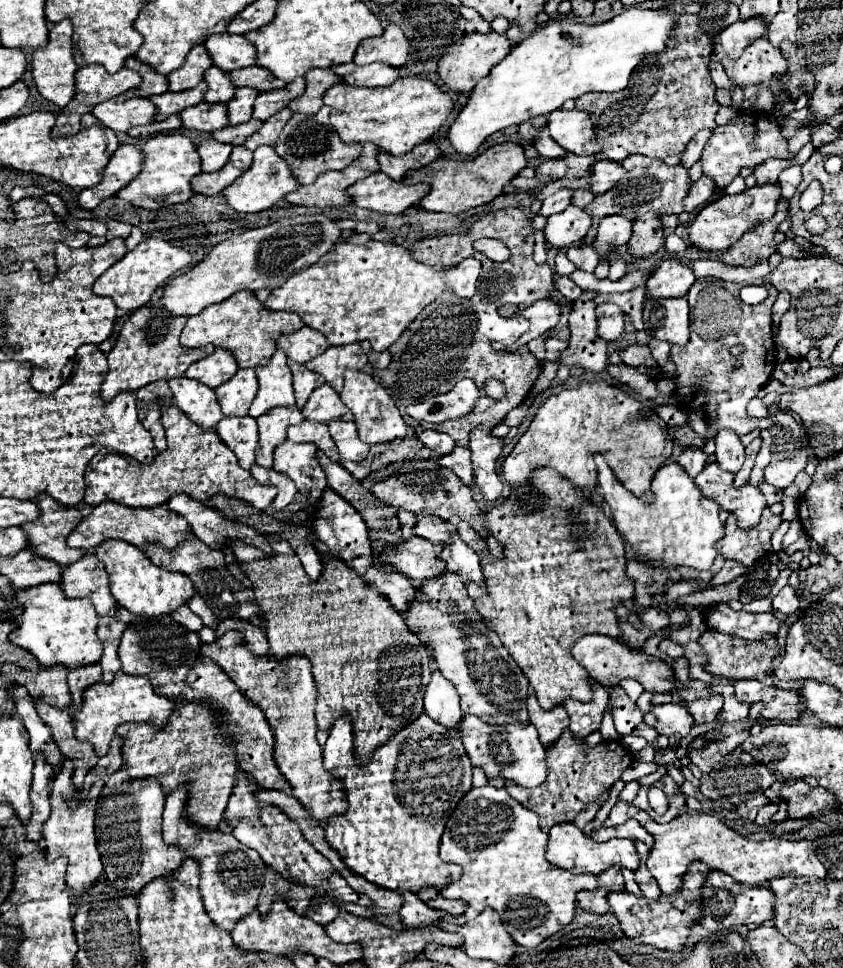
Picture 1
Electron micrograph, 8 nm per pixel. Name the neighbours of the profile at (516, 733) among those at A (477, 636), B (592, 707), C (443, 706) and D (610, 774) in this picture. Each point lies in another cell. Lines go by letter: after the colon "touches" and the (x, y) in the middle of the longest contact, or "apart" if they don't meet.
A: touches (494, 723)
B: apart
C: touches (459, 722)
D: touches (538, 785)

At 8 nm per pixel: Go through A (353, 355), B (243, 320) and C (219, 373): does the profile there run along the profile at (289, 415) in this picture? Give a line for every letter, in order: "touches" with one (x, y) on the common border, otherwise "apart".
A: apart
B: apart
C: apart

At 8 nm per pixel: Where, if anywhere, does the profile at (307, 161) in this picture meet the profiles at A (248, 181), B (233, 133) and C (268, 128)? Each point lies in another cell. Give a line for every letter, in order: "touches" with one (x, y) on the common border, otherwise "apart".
A: touches (286, 164)
B: apart
C: touches (283, 128)

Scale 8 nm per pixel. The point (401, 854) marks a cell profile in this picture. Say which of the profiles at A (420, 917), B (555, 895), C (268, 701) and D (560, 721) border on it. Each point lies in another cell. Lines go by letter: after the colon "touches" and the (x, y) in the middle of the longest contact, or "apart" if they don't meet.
A: touches (409, 890)
B: touches (448, 861)
C: touches (343, 785)
D: apart

